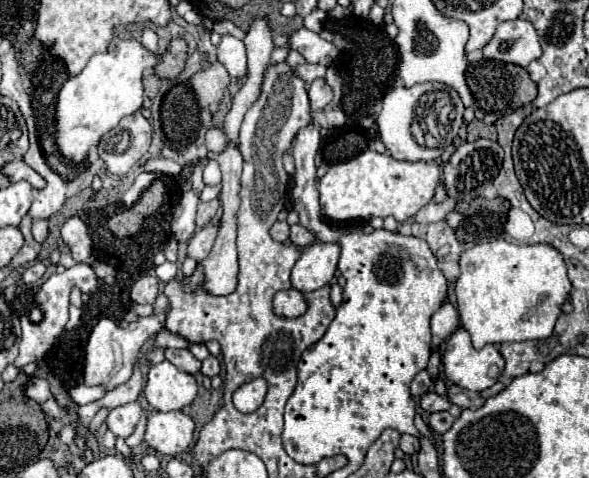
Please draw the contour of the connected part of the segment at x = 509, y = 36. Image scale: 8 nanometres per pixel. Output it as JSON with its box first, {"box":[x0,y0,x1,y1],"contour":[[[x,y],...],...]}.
{"box":[483,19,543,67],"contour":[[[513,19],[499,23],[493,39],[483,47],[483,55],[485,59],[527,67],[543,55],[543,49],[535,27],[525,19]]]}

